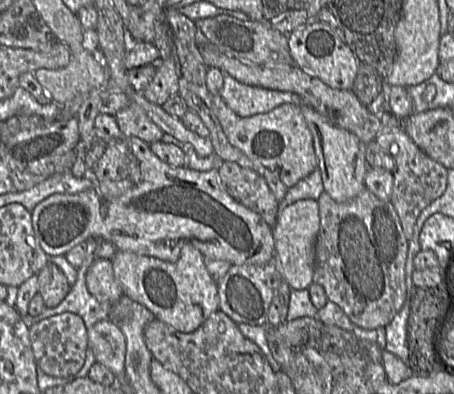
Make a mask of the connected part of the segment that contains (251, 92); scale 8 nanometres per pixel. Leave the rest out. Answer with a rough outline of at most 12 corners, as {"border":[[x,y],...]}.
{"border":[[228,74],[220,96],[242,118],[285,103],[295,93],[246,85]]}

